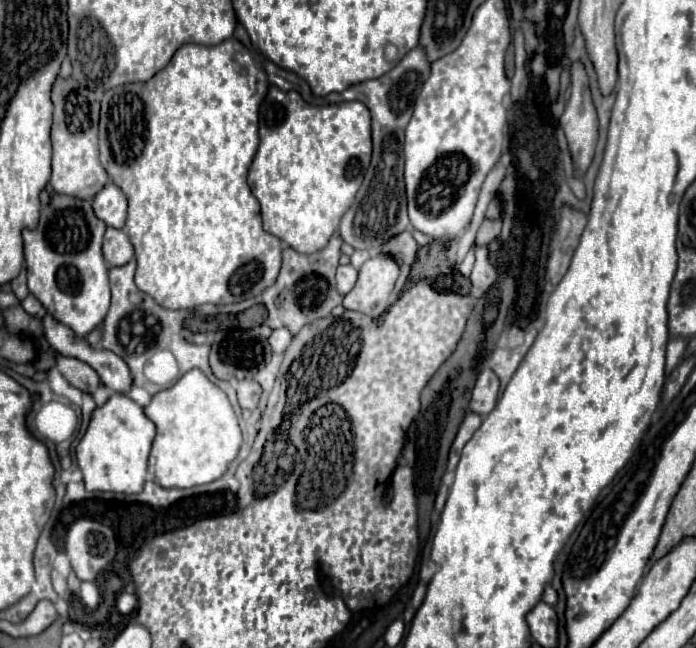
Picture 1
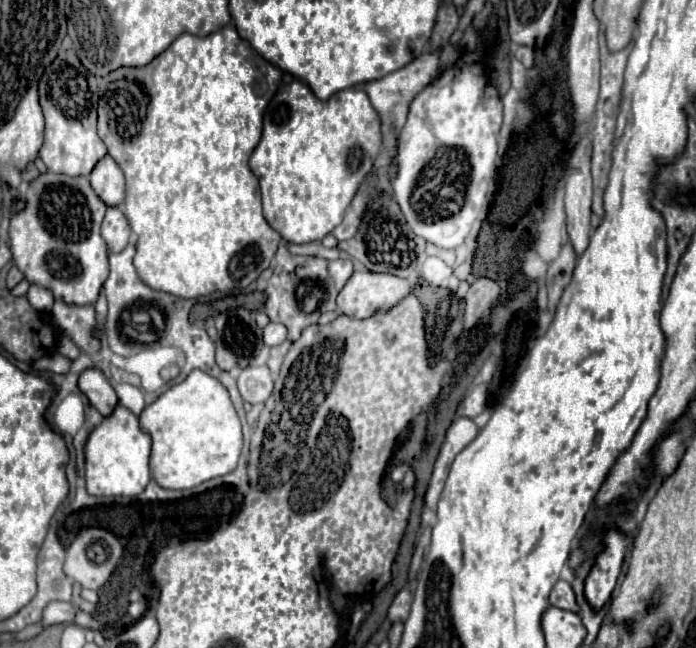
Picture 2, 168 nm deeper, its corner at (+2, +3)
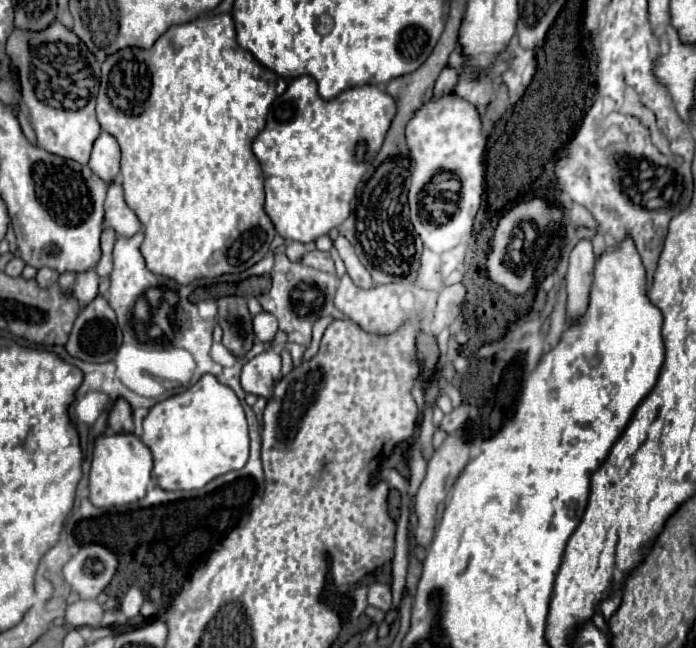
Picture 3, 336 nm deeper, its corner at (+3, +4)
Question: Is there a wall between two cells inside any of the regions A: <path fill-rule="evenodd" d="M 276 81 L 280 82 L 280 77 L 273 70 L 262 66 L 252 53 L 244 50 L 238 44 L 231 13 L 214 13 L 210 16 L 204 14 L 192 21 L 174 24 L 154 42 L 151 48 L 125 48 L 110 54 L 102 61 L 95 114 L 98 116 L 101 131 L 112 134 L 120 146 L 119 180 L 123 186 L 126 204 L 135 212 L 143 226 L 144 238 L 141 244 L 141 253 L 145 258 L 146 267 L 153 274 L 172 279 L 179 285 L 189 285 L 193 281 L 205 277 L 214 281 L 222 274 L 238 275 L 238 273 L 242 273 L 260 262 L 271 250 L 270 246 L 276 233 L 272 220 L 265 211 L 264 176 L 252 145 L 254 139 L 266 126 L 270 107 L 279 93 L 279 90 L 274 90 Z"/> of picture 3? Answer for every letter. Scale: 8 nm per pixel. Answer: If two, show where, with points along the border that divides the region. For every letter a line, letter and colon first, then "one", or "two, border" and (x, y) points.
A: one

